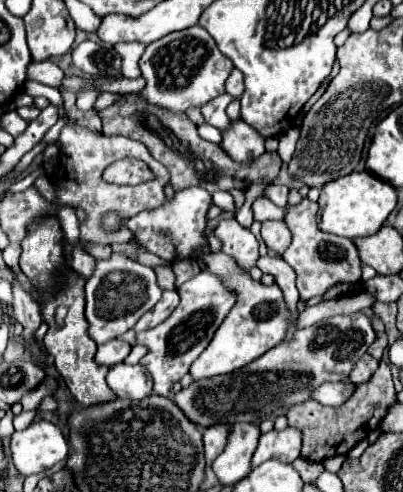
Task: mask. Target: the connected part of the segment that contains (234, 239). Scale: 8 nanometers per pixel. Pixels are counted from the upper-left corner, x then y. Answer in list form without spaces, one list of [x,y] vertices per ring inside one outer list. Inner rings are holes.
[[[236,218],[222,220],[216,226],[214,236],[218,240],[222,240],[222,252],[234,256],[244,270],[250,270],[256,264],[256,260],[260,258],[258,240],[254,238],[254,234],[248,228],[242,228],[236,222]]]

